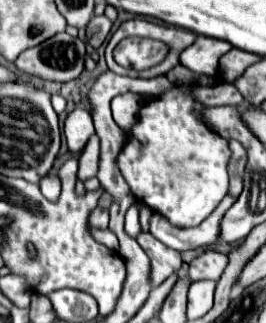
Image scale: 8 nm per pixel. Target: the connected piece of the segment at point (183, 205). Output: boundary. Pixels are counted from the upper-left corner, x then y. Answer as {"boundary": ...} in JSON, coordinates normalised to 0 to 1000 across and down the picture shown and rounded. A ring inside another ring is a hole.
{"boundary":[[[662,263],[564,313],[541,319],[526,337],[526,362],[489,399],[481,437],[451,461],[436,486],[436,511],[489,573],[496,604],[556,635],[564,647],[609,659],[647,697],[662,703],[737,703],[752,697],[805,647],[812,635],[842,616],[857,598],[857,511],[872,492],[872,467],[857,449],[857,430],[827,424],[805,412],[767,375],[759,375],[759,344],[774,337],[729,294],[722,276],[737,263]]]}

